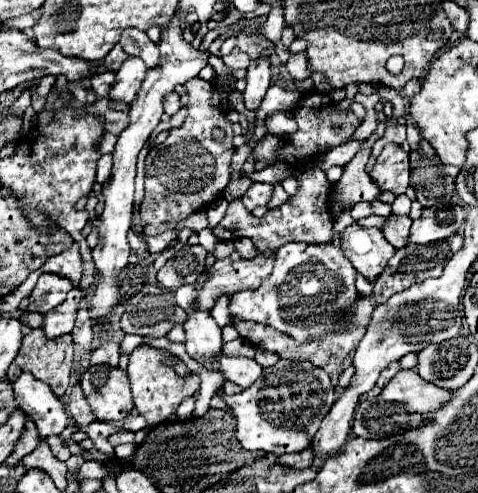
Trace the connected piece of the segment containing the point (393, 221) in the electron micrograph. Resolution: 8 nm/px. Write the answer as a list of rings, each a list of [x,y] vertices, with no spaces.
[[[391,214],[387,218],[387,224],[383,226],[383,236],[387,242],[395,248],[403,248],[409,242],[409,230],[411,230],[411,218],[409,216],[395,216]]]

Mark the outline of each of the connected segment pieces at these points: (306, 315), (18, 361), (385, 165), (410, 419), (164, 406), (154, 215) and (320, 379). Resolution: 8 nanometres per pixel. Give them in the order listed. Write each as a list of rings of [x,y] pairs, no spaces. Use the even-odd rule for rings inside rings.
[[[289,242],[277,250],[271,276],[255,290],[237,292],[229,302],[229,312],[243,320],[269,324],[279,332],[287,332],[295,340],[309,340],[315,336],[323,336],[323,332],[331,332],[329,326],[335,326],[333,320],[337,320],[337,316],[341,316],[341,312],[349,304],[355,304],[355,296],[359,296],[359,292],[355,290],[355,268],[351,266],[351,262],[347,262],[339,246],[332,243]]]
[[[33,328],[29,334],[23,336],[19,354],[15,356],[15,360],[9,366],[7,378],[13,380],[17,378],[21,372],[31,372],[37,380],[45,382],[51,386],[55,396],[63,396],[67,386],[69,386],[69,374],[71,374],[71,366],[73,366],[73,336],[65,334],[59,338],[47,338],[43,328]]]
[[[387,144],[379,154],[375,168],[371,170],[371,180],[381,190],[391,190],[393,194],[403,194],[409,186],[409,156],[399,144]]]
[[[401,370],[395,374],[395,378],[389,380],[389,384],[383,388],[383,392],[377,398],[379,400],[375,400],[369,408],[357,408],[353,416],[355,436],[381,440],[419,428],[425,424],[425,420],[429,420],[435,412],[439,412],[443,404],[447,404],[453,398],[453,392],[423,380],[415,370]]]
[[[141,344],[129,354],[127,374],[129,374],[129,382],[131,382],[133,402],[135,402],[135,408],[139,410],[139,414],[147,418],[149,426],[165,422],[167,416],[177,410],[181,400],[185,396],[193,396],[193,392],[199,388],[199,374],[197,372],[191,372],[189,376],[183,378],[165,360],[179,360],[179,358],[173,356],[165,348],[153,348],[149,344]]]
[[[195,78],[189,80],[185,88],[189,98],[189,114],[185,122],[179,128],[173,128],[163,144],[153,146],[145,158],[145,198],[139,208],[145,236],[157,236],[175,228],[183,218],[213,204],[231,182],[231,156],[235,152],[233,130],[225,114],[211,104],[215,86],[203,78]],[[213,126],[223,128],[227,134],[221,144],[211,140]]]
[[[279,360],[275,366],[265,368],[263,376],[255,380],[255,384],[239,394],[227,396],[225,402],[237,418],[237,440],[245,450],[261,450],[265,454],[285,454],[285,452],[301,452],[311,446],[311,440],[315,432],[319,430],[319,424],[323,416],[331,410],[335,402],[335,388],[331,386],[331,380],[327,372],[313,366],[307,360]]]

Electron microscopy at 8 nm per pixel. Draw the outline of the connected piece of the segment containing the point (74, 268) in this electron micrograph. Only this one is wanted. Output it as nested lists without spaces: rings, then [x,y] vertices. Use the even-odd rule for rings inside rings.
[[[73,242],[73,246],[69,250],[51,256],[41,266],[41,270],[53,272],[53,274],[59,274],[59,276],[65,276],[65,278],[73,280],[73,286],[77,288],[79,280],[81,280],[81,274],[83,274],[83,258],[81,258],[81,252],[79,252],[79,244]]]

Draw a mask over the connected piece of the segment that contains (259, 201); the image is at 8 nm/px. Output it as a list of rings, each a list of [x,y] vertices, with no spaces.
[[[253,182],[251,188],[245,192],[245,196],[241,200],[247,206],[247,210],[253,210],[257,206],[265,206],[271,200],[271,196],[273,196],[273,186],[271,184]]]

